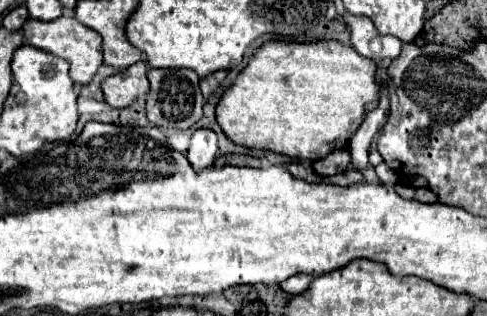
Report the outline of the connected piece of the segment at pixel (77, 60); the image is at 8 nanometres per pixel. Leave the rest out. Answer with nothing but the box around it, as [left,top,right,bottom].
[23,16,103,84]

